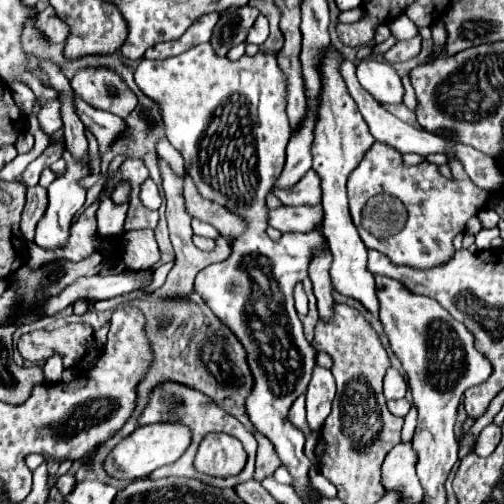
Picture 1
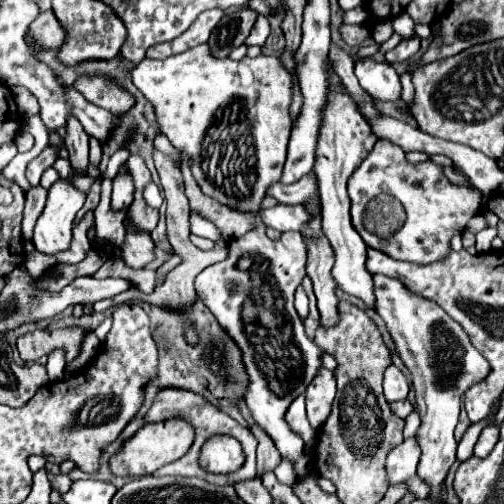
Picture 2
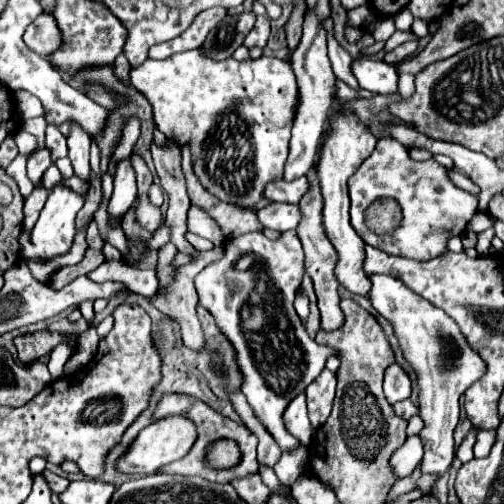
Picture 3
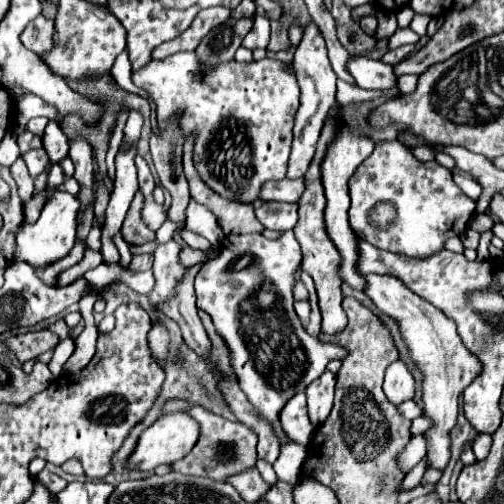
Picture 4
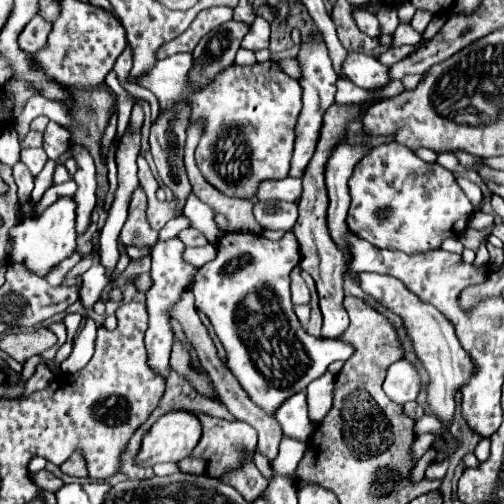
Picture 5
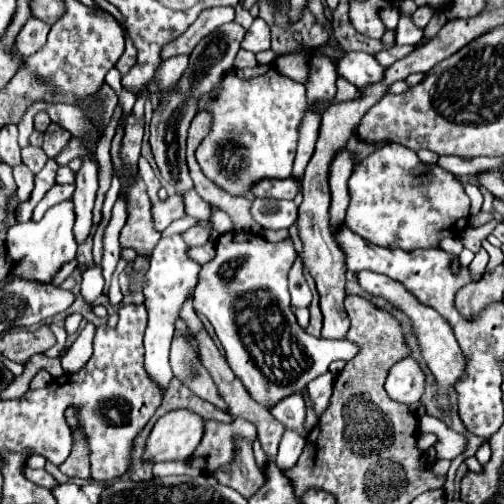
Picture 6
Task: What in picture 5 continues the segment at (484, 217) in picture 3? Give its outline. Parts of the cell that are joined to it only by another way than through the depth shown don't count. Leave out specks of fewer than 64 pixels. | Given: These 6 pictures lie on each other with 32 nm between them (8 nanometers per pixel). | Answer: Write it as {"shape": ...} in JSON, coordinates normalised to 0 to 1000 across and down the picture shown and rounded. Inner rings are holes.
{"shape":[[[948,419],[935,429],[929,448],[946,456],[956,456],[978,442],[980,431],[976,425]]]}

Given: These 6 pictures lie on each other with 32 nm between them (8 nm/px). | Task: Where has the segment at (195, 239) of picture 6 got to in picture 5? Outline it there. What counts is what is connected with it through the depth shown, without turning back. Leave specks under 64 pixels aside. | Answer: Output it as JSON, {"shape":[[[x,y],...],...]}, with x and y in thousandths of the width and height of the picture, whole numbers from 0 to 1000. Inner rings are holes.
{"shape":[[[389,452],[361,456],[361,460],[357,460],[357,476],[361,476],[369,488],[409,488],[409,484],[413,484],[409,468],[405,468],[397,456],[389,456]]]}

